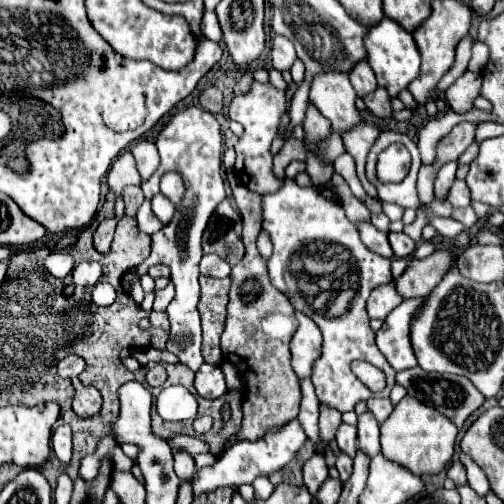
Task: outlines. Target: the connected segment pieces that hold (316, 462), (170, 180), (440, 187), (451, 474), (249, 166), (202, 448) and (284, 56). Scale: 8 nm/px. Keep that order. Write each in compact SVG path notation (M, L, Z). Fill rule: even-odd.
M313 455L305 467L303 467L303 481L309 489L309 493L315 497L317 495L317 489L321 487L323 479L327 477L327 465L325 465L325 459L321 459L319 455Z
M165 173L161 177L161 193L175 205L179 207L181 201L183 201L183 195L185 195L185 185L183 185L183 179L179 173Z
M449 161L439 169L437 179L435 179L435 197L437 199L447 197L447 191L451 187L451 183L455 181L455 171L457 171L457 161Z
M459 461L453 463L453 465L447 469L447 477L453 479L457 487L459 487L459 485L465 485L465 483L467 483L467 475L465 475L465 467L463 467L463 463L459 463Z
M251 83L251 89L243 95L235 95L231 105L229 105L229 119L239 121L243 125L243 135L239 137L235 145L237 161L235 161L235 171L241 179L241 183L259 195L265 193L275 193L281 185L283 179L275 177L273 173L273 155L271 155L271 141L277 135L277 119L281 119L281 109L285 111L287 107L285 101L285 91L281 93L275 89L271 83ZM265 97L265 99L263 99Z
M185 435L173 437L173 439L169 441L169 447L171 447L171 449L183 447L183 449L187 449L191 455L197 455L197 453L207 453L207 451L209 451L209 445L207 445L201 437L185 437Z
M277 35L277 37L273 39L273 49L271 49L271 59L273 59L275 69L279 69L279 71L289 69L289 67L293 65L295 57L297 57L297 55L295 55L293 43L291 43L287 37Z

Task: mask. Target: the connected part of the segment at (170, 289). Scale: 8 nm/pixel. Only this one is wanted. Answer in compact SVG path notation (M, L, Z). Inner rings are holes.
M171 281L163 290L156 291L153 309L155 311L165 311L175 295L175 286Z

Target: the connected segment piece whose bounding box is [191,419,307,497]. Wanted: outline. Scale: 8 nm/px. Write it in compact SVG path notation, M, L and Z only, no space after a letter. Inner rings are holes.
M293 419L291 423L287 423L285 427L265 435L259 441L241 441L235 443L221 459L217 459L213 465L203 467L197 471L197 475L191 481L193 487L193 497L199 497L203 493L209 493L213 489L219 487L239 487L243 483L253 483L255 477L261 475L271 475L273 471L283 469L299 451L299 447L307 441L305 431L301 431L301 423L297 423L297 419Z

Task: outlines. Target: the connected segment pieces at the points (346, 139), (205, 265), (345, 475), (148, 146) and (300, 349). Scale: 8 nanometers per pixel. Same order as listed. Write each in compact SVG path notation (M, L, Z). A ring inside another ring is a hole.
M373 125L357 127L357 131L349 131L349 135L343 135L343 143L347 147L347 153L351 153L355 163L357 163L359 181L363 183L367 195L371 195L371 197L377 197L377 191L375 191L375 187L365 177L365 161L367 161L369 149L373 147L377 137L379 137L379 129L373 127Z
M203 255L201 259L201 275L207 277L229 277L229 263L221 261L219 255Z
M341 453L341 455L337 457L337 471L339 471L341 481L347 481L347 479L349 479L351 469L353 469L353 459L351 459L347 453Z
M139 141L133 145L131 153L135 155L135 161L137 161L137 171L141 175L141 179L149 179L157 167L159 167L159 153L157 153L157 147L155 143L151 141Z
M295 311L299 327L291 339L291 355L293 355L293 371L297 377L309 377L313 359L317 359L321 349L321 331L319 327L301 311Z

